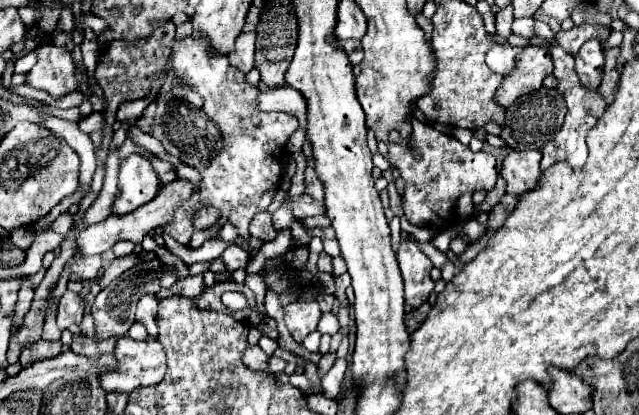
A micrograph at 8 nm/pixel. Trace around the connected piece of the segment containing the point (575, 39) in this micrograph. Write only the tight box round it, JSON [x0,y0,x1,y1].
[554,25,610,55]

